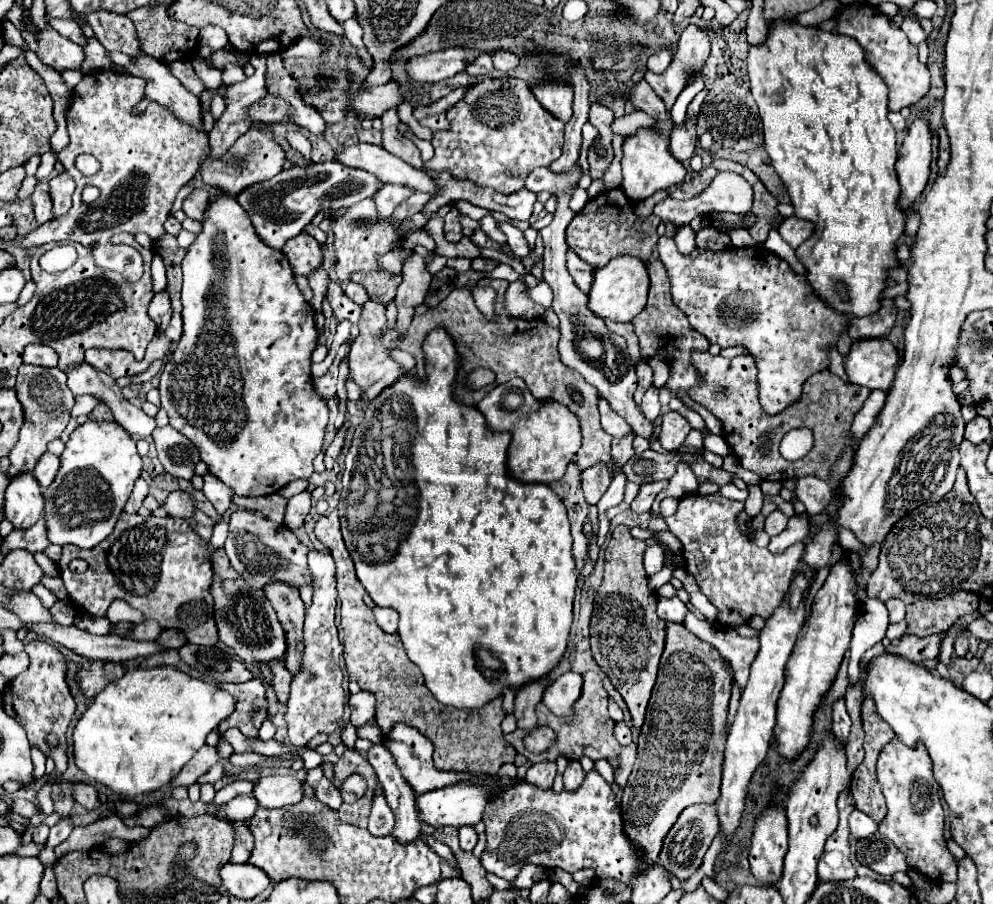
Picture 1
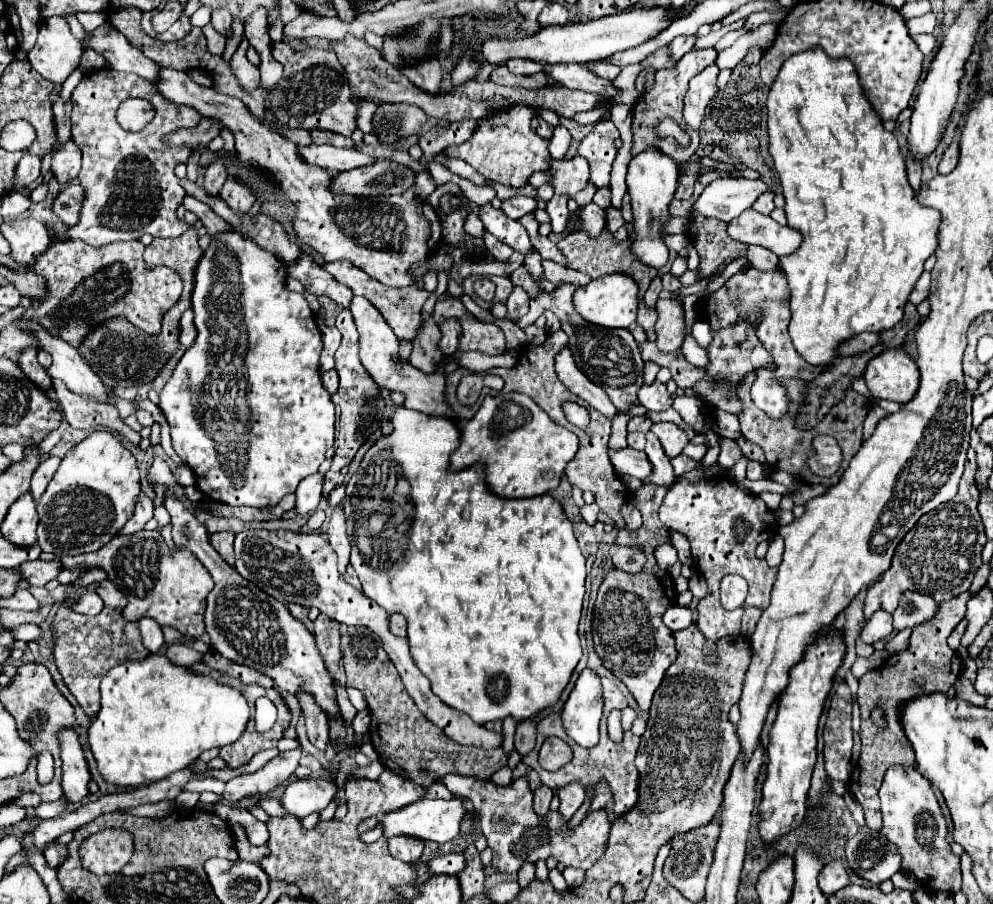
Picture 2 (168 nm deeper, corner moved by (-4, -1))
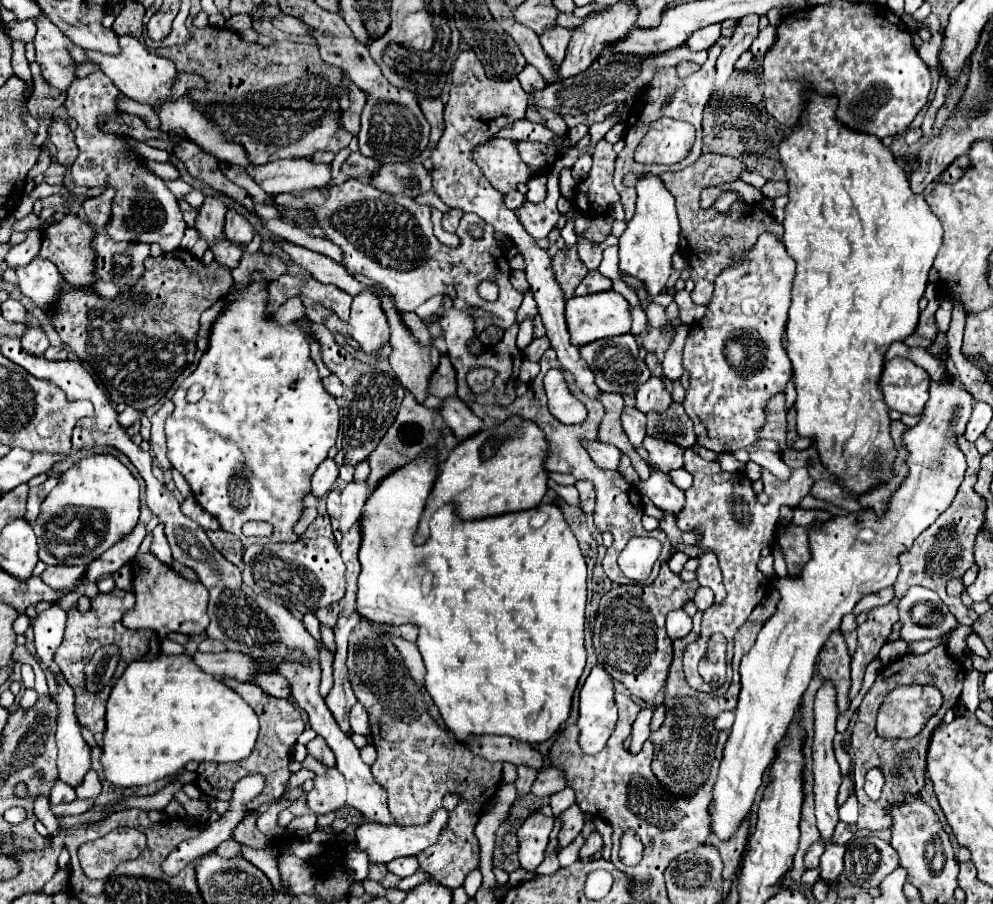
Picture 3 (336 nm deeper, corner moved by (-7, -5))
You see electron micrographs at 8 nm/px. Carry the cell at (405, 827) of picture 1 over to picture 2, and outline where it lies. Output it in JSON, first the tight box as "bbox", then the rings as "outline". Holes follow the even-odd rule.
{"bbox":[389,837,423,863],"outline":[[[393,837],[389,839],[389,853],[405,863],[417,863],[423,853],[423,843],[413,837]]]}

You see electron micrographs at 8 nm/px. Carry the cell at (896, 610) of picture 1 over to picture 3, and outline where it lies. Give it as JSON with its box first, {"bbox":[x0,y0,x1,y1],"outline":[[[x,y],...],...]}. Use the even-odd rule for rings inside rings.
{"bbox":[898,587,958,641],"outline":[[[910,587],[908,593],[898,603],[898,613],[900,613],[900,623],[902,623],[900,637],[904,641],[906,639],[938,639],[946,633],[952,633],[958,627],[958,621],[942,603],[938,593],[924,587]]]}

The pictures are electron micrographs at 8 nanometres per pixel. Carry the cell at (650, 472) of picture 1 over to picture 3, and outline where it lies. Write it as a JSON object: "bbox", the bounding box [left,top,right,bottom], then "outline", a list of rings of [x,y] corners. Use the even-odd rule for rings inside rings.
{"bbox":[584,441,620,471],"outline":[[[584,441],[584,447],[588,449],[592,461],[602,467],[602,469],[612,469],[616,471],[620,467],[620,449],[614,445],[606,445],[602,441]]]}

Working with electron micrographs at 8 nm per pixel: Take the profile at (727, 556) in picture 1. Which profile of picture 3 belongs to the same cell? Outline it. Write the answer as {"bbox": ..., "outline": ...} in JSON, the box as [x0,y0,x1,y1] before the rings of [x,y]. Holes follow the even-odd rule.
{"bbox":[676,449,778,695],"outline":[[[692,449],[684,451],[684,469],[690,471],[690,475],[694,477],[694,483],[690,489],[686,489],[686,505],[682,511],[676,513],[676,525],[680,531],[698,533],[698,547],[718,557],[718,563],[724,575],[724,587],[728,593],[720,605],[712,605],[704,611],[702,635],[696,643],[690,643],[684,653],[684,673],[686,673],[686,681],[694,689],[720,695],[728,689],[730,675],[732,675],[730,663],[732,663],[734,633],[748,619],[752,609],[770,591],[770,579],[766,577],[766,587],[764,587],[764,575],[758,569],[758,559],[760,559],[760,551],[764,547],[772,547],[776,541],[778,509],[758,503],[756,493],[752,491],[752,483],[744,473],[738,473],[738,475],[726,473],[720,469],[716,461],[706,461],[700,455],[696,455]],[[714,633],[722,633],[728,639],[728,677],[726,677],[726,683],[718,689],[714,689],[710,683],[704,683],[704,679],[698,673],[698,661],[700,657],[704,657],[706,643]]]}

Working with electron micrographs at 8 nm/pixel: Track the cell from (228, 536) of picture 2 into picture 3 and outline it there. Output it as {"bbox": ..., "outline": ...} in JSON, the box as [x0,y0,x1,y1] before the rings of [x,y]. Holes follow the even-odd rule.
{"bbox":[208,531,242,565],"outline":[[[208,531],[208,537],[212,545],[234,565],[240,565],[242,561],[242,543],[234,533],[228,531]]]}

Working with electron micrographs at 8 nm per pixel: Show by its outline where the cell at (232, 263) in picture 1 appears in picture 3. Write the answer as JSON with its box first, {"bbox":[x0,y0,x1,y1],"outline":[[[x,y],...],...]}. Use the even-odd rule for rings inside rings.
{"bbox":[166,271,338,545],"outline":[[[262,271],[252,273],[252,281],[244,289],[232,289],[222,299],[224,309],[210,329],[208,349],[198,367],[176,389],[172,403],[174,411],[166,417],[168,459],[188,481],[196,501],[220,521],[224,531],[242,539],[242,545],[296,541],[292,531],[302,515],[302,499],[310,493],[310,479],[318,465],[326,459],[328,449],[334,447],[338,435],[338,405],[334,397],[322,387],[318,367],[310,357],[306,333],[298,323],[280,325],[266,313],[268,281]],[[200,383],[204,397],[196,403],[186,401],[190,385]],[[246,521],[268,521],[274,525],[270,537],[246,537],[242,525]]]}

